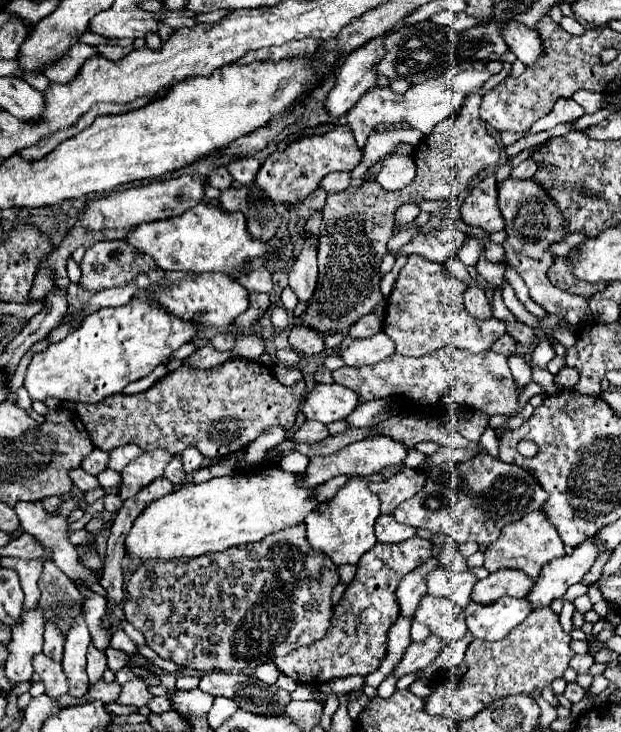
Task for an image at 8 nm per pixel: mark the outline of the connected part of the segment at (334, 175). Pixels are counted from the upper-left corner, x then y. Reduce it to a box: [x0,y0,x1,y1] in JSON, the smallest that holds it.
[319,172,349,194]

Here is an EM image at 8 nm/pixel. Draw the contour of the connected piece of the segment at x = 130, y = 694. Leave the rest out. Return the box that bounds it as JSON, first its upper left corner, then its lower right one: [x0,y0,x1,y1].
[117,678,153,706]

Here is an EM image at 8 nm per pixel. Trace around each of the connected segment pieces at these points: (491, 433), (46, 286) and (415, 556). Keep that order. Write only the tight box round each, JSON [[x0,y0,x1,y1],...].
[[479,426,499,458],[29,272,53,302],[273,536,431,684]]

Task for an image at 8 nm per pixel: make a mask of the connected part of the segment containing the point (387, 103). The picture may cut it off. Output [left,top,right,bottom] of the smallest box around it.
[333,68,487,150]

